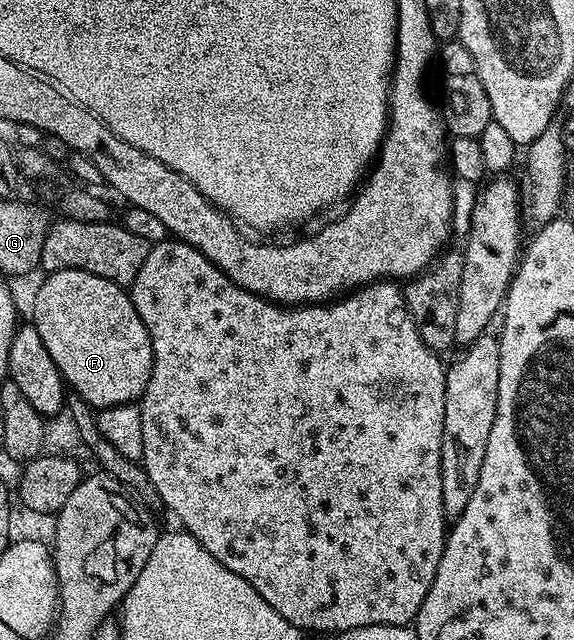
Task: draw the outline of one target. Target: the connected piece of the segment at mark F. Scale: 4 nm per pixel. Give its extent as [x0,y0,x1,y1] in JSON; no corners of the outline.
[32,270,154,408]

